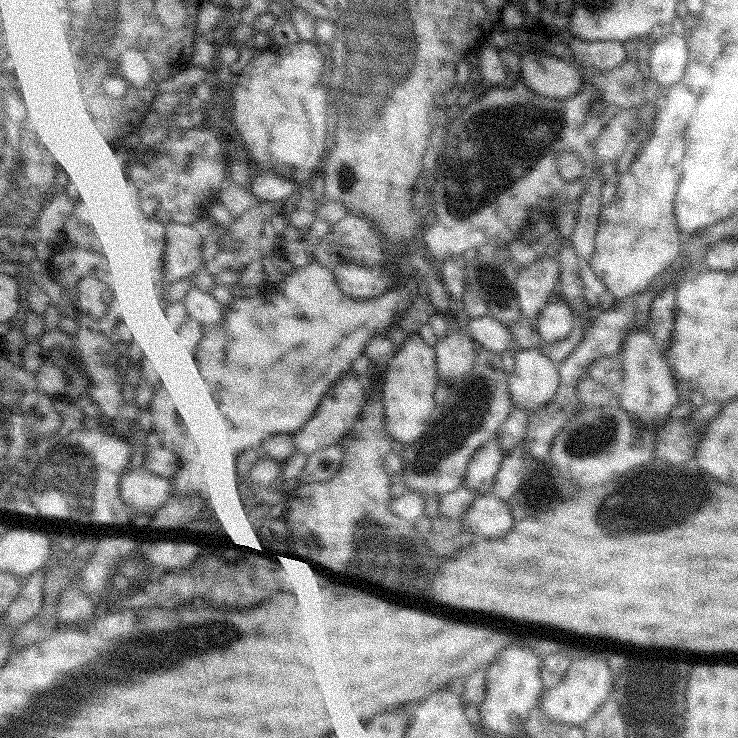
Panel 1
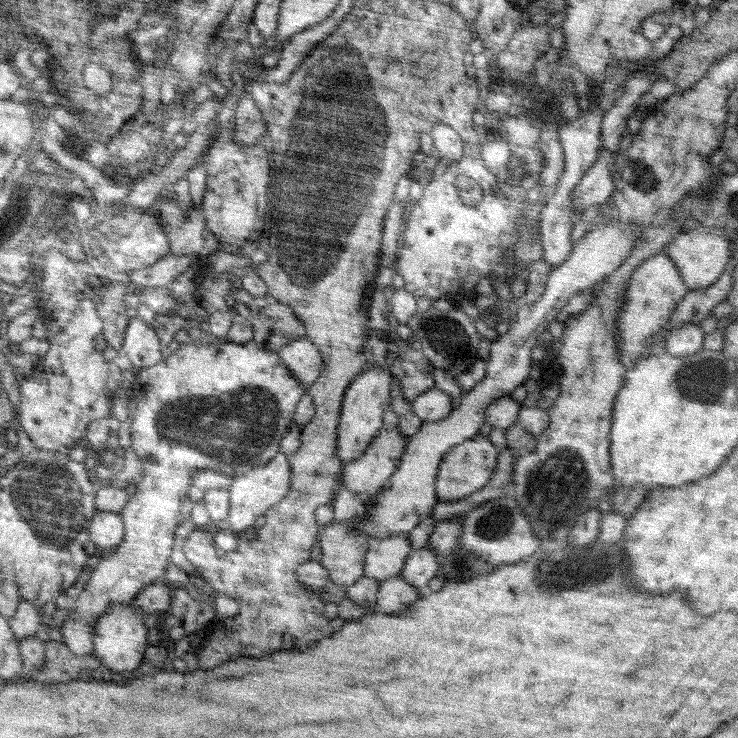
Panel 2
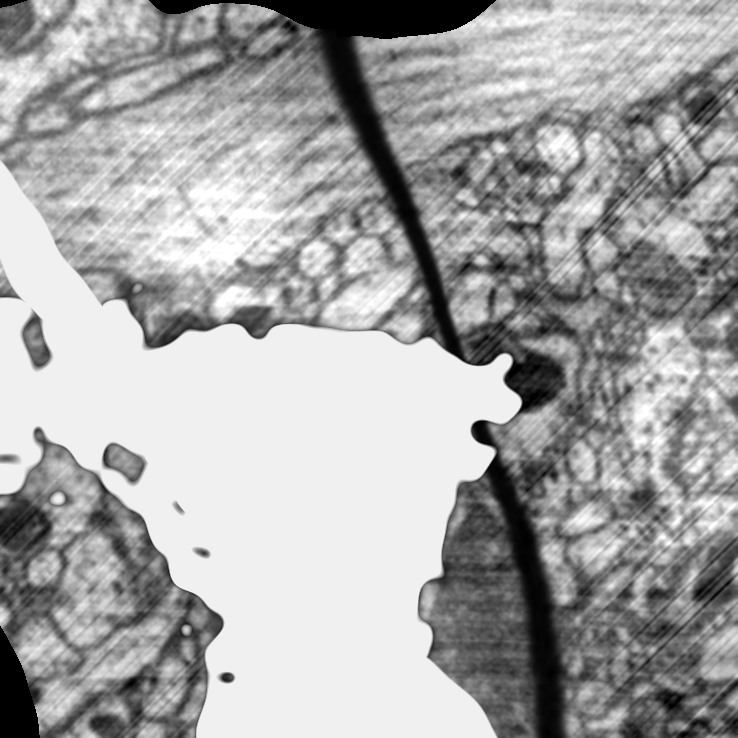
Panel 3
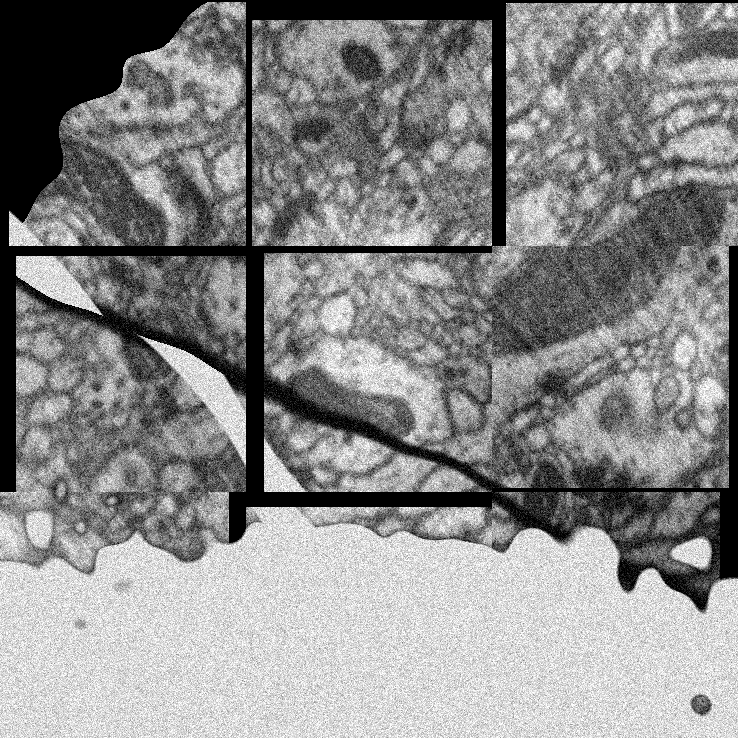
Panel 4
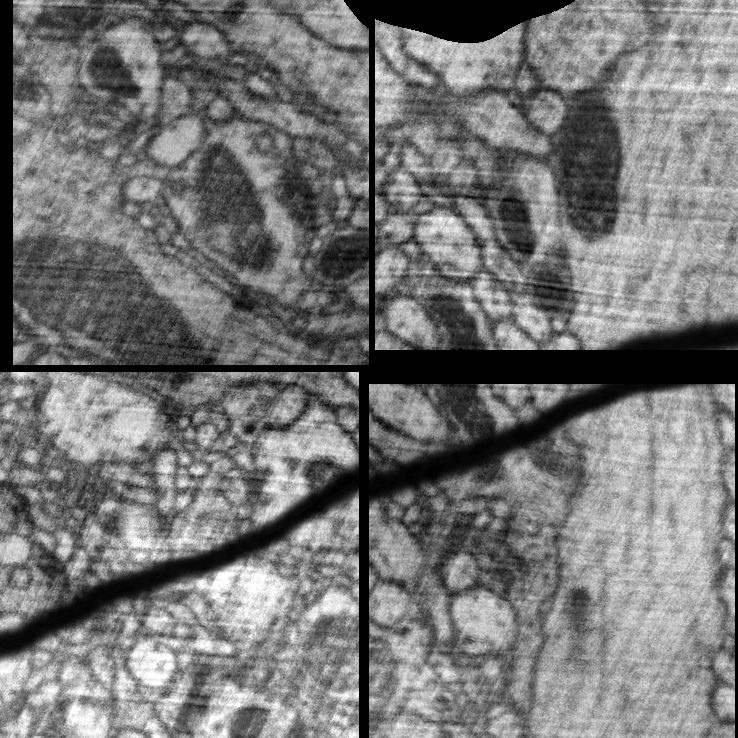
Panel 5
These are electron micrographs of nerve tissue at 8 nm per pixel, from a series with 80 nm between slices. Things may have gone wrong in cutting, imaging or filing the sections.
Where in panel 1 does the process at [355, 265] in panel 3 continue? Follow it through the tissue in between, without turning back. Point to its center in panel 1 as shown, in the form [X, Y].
[481, 474]

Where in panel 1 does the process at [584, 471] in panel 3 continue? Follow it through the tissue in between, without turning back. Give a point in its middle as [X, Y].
[199, 306]

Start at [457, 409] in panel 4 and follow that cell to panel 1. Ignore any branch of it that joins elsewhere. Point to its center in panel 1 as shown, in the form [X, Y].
[364, 284]

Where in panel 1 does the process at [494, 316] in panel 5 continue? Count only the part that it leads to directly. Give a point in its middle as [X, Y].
[515, 431]

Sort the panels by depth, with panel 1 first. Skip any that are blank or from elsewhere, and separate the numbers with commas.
1, 5, 4, 2, 3

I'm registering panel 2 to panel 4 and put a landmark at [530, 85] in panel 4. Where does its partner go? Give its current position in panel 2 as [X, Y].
[132, 81]

